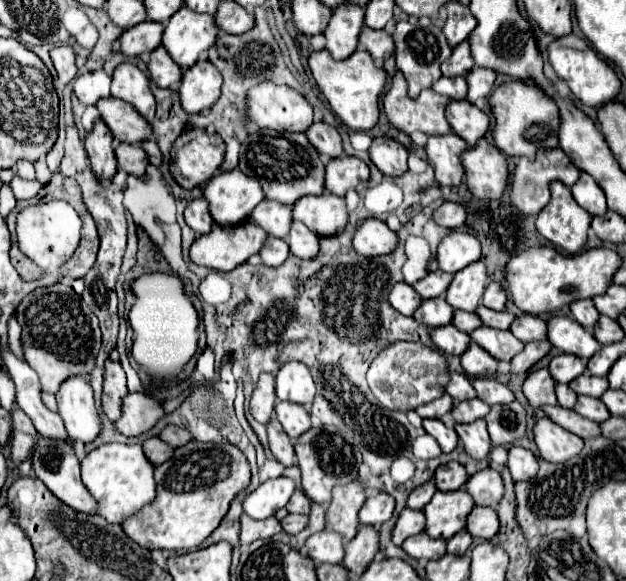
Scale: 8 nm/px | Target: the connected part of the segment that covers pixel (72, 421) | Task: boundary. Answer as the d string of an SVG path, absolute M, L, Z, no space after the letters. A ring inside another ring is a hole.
M84 376L68 378L56 392L56 400L68 436L72 440L88 444L100 434L102 420L94 404L92 386L86 382Z

